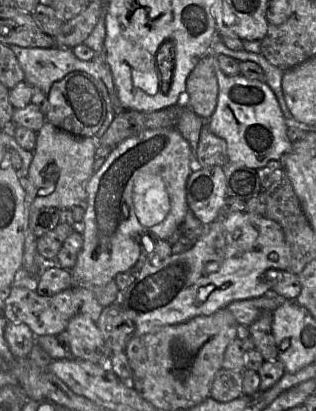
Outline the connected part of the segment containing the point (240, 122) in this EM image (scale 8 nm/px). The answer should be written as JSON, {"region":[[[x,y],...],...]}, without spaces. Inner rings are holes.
{"region":[[[214,61],[214,71],[218,81],[218,100],[214,113],[206,123],[214,135],[225,140],[229,163],[243,164],[258,170],[265,167],[269,161],[280,160],[291,150],[291,143],[288,137],[288,126],[272,89],[266,83],[248,79],[242,75],[225,75],[217,61]]]}

